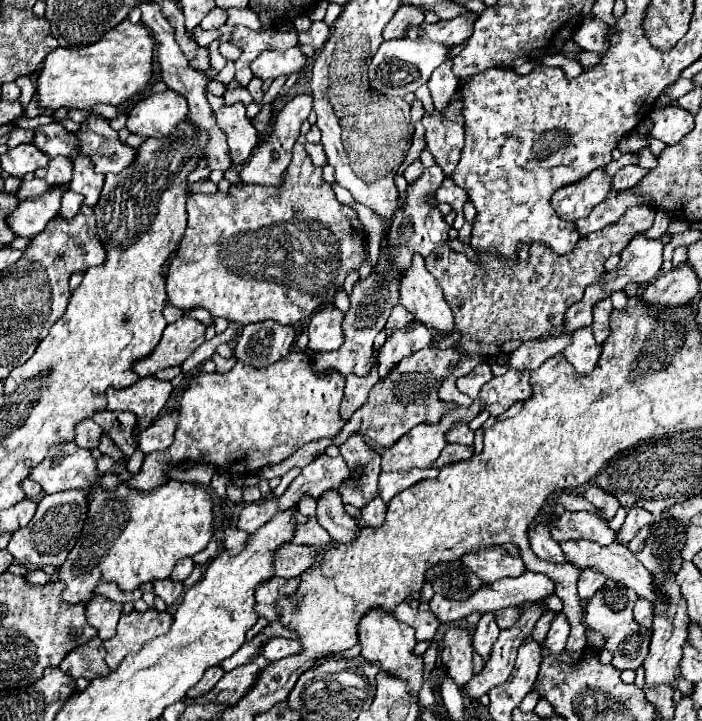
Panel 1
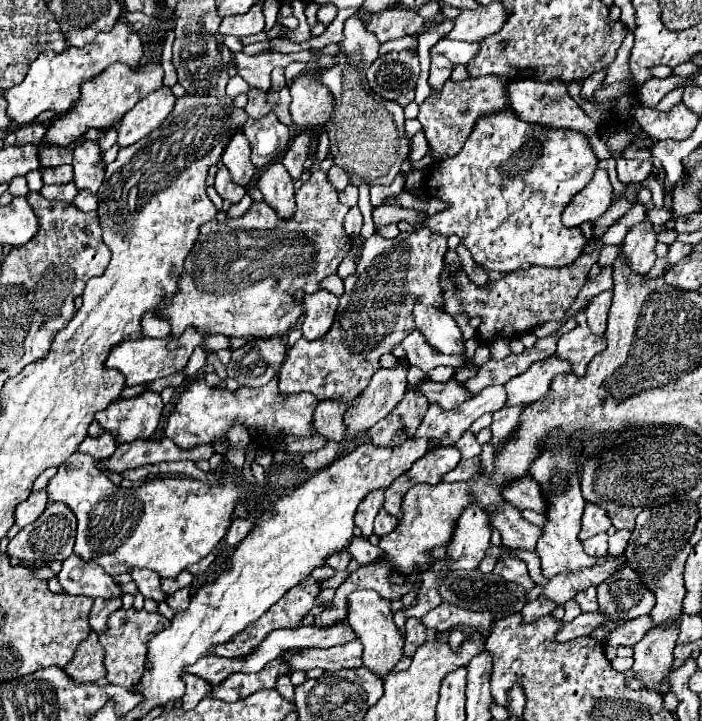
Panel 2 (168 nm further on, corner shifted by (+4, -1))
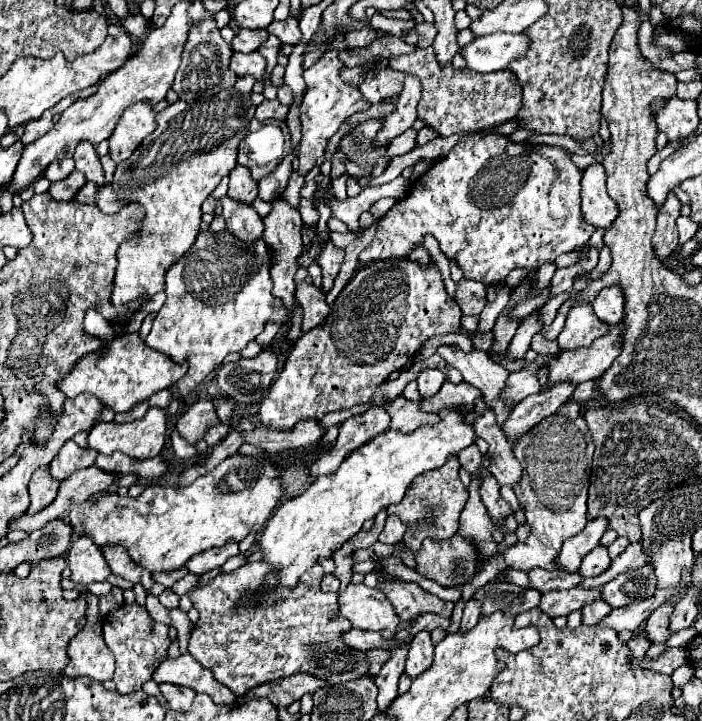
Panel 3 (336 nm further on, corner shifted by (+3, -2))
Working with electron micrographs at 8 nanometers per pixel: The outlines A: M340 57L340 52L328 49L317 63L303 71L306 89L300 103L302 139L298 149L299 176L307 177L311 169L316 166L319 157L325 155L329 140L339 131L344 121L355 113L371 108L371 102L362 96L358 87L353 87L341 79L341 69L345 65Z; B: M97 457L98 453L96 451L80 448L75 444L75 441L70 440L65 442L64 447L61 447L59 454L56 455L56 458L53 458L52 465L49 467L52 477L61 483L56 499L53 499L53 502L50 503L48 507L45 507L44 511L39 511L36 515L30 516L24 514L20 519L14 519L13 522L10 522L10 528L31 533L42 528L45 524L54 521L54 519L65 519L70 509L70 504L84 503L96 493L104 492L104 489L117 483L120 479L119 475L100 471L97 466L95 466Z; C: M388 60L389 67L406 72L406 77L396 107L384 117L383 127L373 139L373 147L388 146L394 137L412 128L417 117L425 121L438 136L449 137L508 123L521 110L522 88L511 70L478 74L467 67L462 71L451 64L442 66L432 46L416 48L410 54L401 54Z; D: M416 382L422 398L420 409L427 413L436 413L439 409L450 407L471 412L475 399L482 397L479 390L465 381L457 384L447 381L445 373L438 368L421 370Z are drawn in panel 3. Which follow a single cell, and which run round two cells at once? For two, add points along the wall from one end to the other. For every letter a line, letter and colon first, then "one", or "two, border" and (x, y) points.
A: one
B: two, border (94, 466), (80, 468), (60, 481)
C: two, border (406, 74), (410, 72), (420, 81), (421, 94), (415, 108), (418, 116)
D: two, border (445, 379), (434, 394), (422, 399)

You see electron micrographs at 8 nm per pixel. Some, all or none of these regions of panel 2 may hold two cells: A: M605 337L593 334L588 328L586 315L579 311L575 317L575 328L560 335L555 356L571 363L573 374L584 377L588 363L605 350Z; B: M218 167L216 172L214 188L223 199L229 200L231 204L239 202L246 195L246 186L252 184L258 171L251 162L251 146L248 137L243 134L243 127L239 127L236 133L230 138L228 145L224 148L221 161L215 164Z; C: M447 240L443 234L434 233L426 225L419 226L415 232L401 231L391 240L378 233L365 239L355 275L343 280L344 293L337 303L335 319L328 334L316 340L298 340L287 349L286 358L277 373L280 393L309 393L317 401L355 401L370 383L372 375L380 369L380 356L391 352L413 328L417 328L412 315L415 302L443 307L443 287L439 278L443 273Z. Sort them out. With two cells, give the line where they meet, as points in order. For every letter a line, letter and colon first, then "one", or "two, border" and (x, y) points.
A: one
B: two, border (220, 161), (231, 175), (231, 178), (237, 184), (245, 187)
C: one

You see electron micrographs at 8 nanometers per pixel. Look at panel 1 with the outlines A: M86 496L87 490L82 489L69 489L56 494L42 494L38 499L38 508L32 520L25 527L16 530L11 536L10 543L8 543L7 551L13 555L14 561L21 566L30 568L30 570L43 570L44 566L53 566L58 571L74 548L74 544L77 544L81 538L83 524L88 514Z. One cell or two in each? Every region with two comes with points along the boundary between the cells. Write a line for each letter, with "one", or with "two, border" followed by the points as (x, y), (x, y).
A: one

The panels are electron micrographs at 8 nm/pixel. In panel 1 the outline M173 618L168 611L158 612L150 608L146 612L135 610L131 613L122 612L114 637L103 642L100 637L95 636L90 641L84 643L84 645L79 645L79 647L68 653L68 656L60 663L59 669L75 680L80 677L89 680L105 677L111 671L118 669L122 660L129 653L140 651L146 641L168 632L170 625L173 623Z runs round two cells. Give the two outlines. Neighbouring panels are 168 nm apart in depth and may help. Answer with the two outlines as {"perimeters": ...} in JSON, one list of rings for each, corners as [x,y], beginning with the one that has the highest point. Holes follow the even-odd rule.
{"perimeters":[[[[148,608],[146,612],[135,610],[131,613],[122,612],[117,623],[117,631],[114,637],[103,642],[106,649],[105,661],[109,669],[115,671],[129,653],[140,651],[146,641],[168,632],[170,625],[173,623],[173,618],[168,611],[158,612],[150,608]]],[[[93,637],[90,641],[79,645],[60,663],[59,669],[72,679],[97,679],[110,674],[111,670],[105,661],[106,649],[100,637]]]]}

